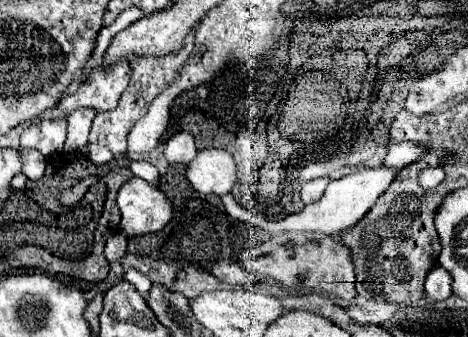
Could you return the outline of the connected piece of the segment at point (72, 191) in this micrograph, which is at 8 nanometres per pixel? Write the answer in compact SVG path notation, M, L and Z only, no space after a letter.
M86 178L86 180L78 182L76 186L72 186L72 188L64 190L64 192L60 192L60 198L58 198L58 200L63 206L72 207L76 202L82 200L84 194L88 192L88 188L90 188L92 184L96 184L96 178Z

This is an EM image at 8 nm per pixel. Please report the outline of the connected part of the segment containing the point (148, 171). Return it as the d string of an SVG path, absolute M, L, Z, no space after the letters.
M136 160L136 162L132 162L132 164L130 164L130 170L132 170L134 176L144 178L148 184L156 184L156 186L160 184L160 174L158 174L156 166L150 164L150 162L146 162L146 160Z

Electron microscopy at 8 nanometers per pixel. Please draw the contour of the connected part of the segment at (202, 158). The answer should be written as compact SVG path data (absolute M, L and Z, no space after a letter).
M200 150L188 164L186 176L200 194L228 194L236 182L236 164L226 150Z

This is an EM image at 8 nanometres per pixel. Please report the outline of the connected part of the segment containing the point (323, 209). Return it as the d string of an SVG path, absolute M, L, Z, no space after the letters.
M382 164L382 166L376 166L376 168L362 168L362 170L352 172L352 174L348 174L348 176L342 176L342 178L338 178L338 180L330 180L324 196L322 196L318 202L306 206L302 212L292 214L292 216L288 216L288 218L284 218L284 220L280 220L280 222L270 222L270 220L266 220L262 214L252 214L250 210L242 208L242 206L232 198L232 194L222 196L220 200L222 200L226 212L228 212L232 218L238 218L238 220L242 220L242 222L250 222L250 224L254 224L254 226L258 226L258 228L264 228L264 230L272 232L272 234L282 234L282 232L308 232L308 230L310 230L310 232L322 232L322 234L328 234L328 236L340 236L344 230L348 230L350 226L354 226L354 224L372 208L372 204L376 202L376 198L378 198L382 192L388 190L388 186L390 186L392 180L396 178L396 174L398 174L396 168L388 168L386 164Z

